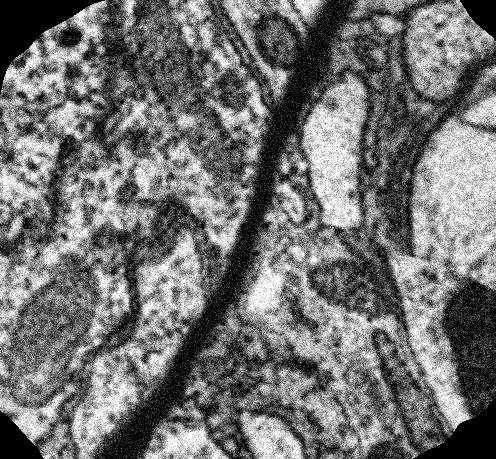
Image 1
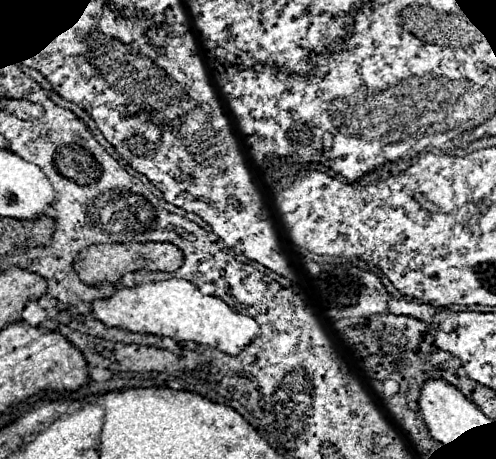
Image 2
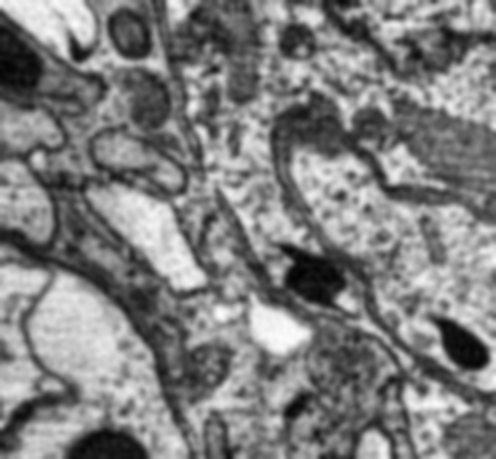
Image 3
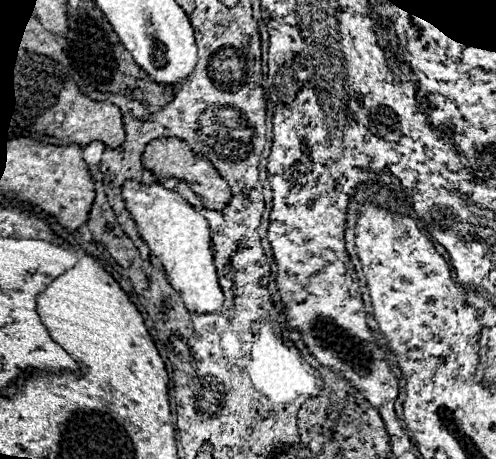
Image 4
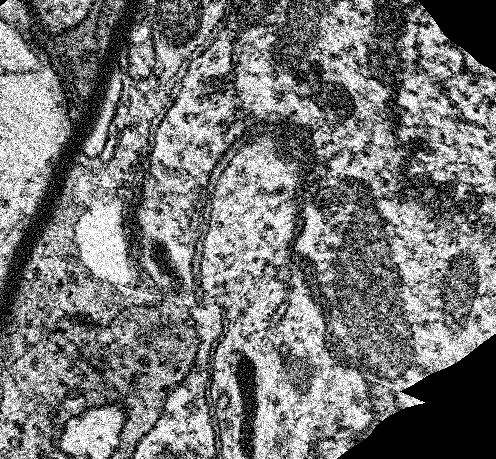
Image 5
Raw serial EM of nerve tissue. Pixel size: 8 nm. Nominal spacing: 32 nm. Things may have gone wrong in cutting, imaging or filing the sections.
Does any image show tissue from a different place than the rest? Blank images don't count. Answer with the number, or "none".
none

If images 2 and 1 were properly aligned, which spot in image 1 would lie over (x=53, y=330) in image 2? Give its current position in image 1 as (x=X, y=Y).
(x=397, y=48)

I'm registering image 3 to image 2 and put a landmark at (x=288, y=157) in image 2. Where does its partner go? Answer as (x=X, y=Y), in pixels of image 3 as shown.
(x=348, y=137)

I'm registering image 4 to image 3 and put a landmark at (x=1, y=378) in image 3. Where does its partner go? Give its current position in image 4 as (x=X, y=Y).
(x=7, y=335)

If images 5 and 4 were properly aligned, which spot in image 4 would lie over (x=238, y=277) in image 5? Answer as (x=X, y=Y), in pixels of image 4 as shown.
(x=423, y=322)

